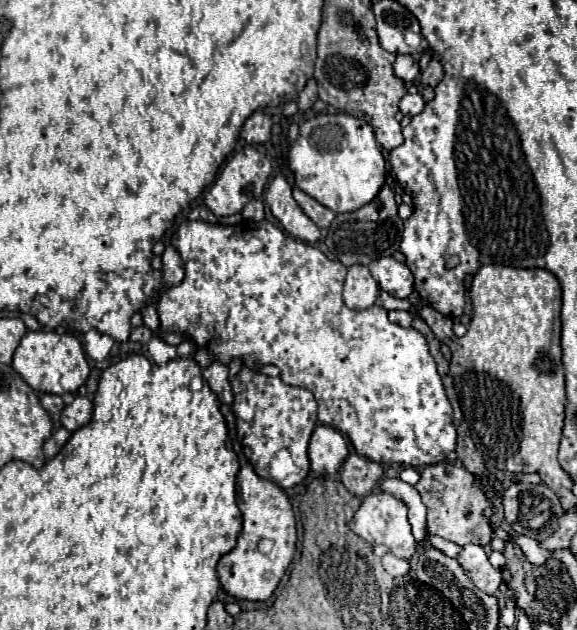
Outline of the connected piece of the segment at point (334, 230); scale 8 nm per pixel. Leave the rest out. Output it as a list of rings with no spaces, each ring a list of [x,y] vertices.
[[[384,184],[378,196],[370,204],[362,206],[356,212],[338,214],[334,218],[326,236],[326,246],[330,254],[344,266],[352,264],[368,266],[372,260],[378,260],[382,256],[392,256],[400,248],[400,240],[402,240],[402,220],[398,216],[398,204],[394,200],[392,188]]]

